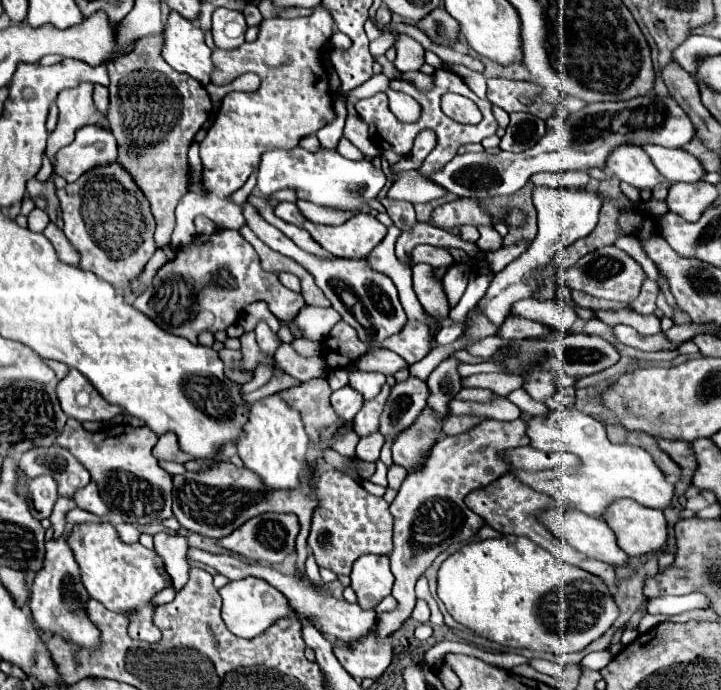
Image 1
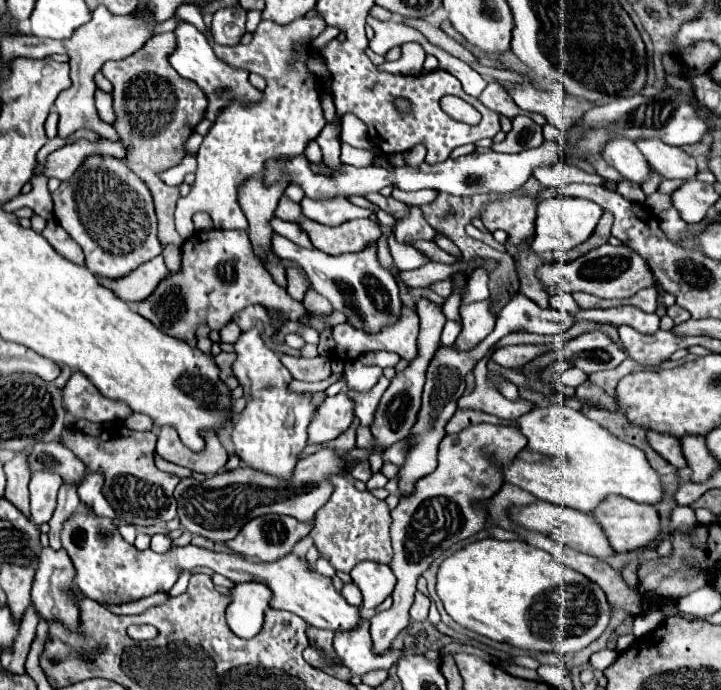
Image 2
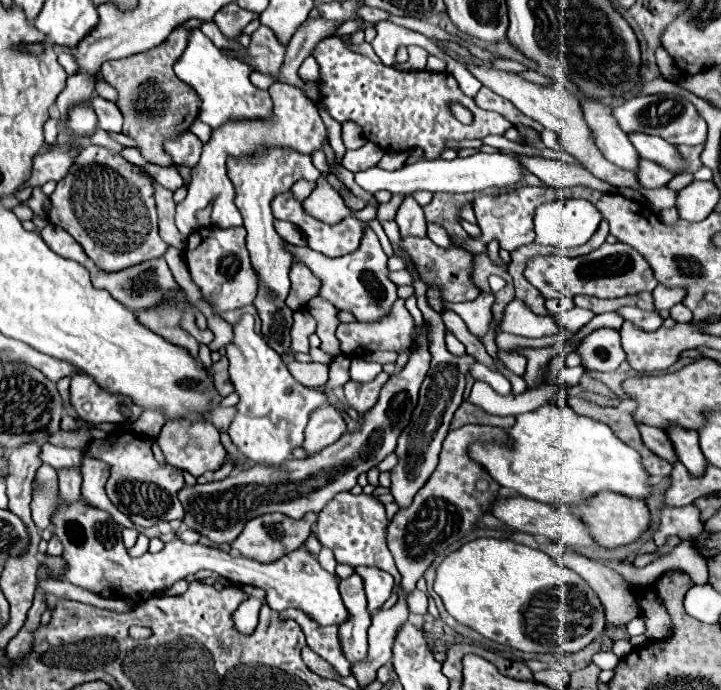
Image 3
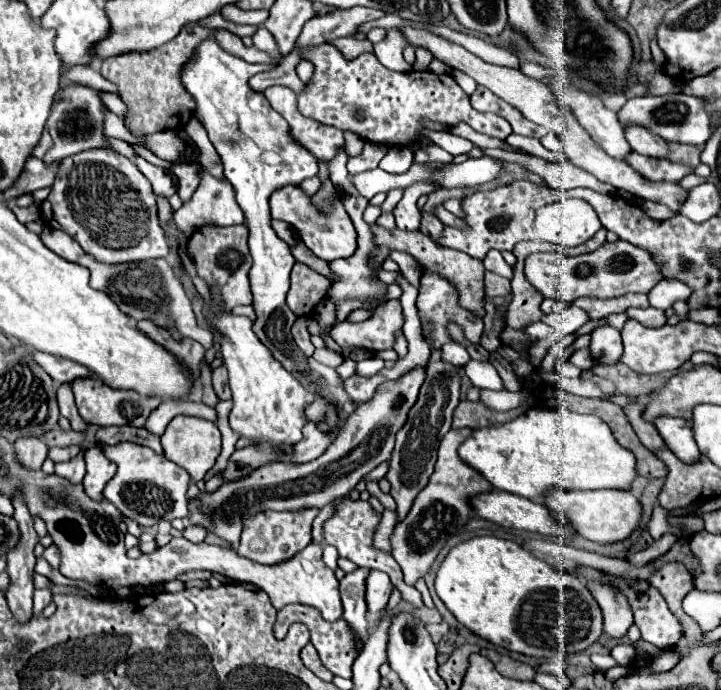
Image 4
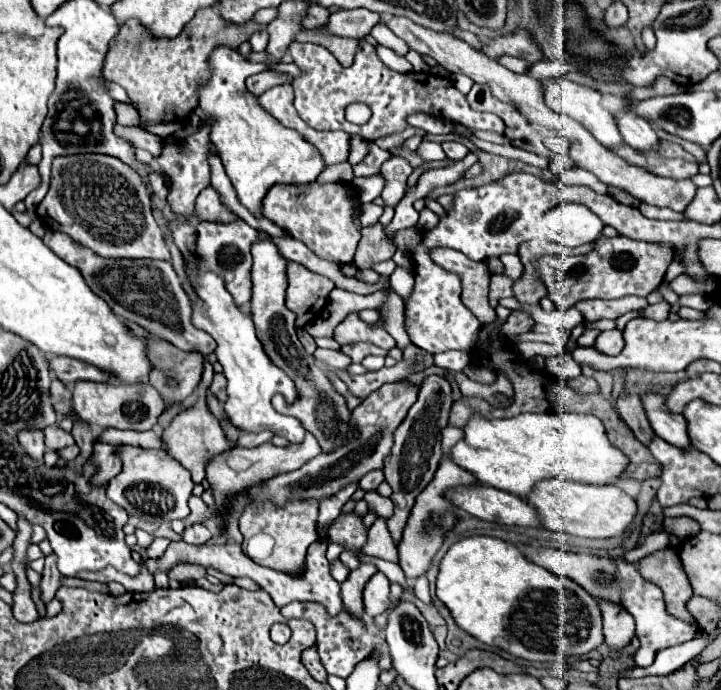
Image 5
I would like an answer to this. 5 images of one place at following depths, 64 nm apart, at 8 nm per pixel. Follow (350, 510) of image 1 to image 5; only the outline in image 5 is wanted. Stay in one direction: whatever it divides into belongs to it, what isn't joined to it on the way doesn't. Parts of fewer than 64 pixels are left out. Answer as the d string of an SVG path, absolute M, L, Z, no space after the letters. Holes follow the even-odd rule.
M346 514L334 520L334 524L328 530L330 542L340 542L344 548L358 550L366 542L366 528L362 524L362 518L356 514ZM362 556L362 562L372 562L372 564L376 564L378 570L388 576L390 582L398 582L402 588L408 588L406 578L404 578L404 572L402 572L402 568L400 568L398 564L392 564L392 562L380 560L380 558L370 558L370 556Z

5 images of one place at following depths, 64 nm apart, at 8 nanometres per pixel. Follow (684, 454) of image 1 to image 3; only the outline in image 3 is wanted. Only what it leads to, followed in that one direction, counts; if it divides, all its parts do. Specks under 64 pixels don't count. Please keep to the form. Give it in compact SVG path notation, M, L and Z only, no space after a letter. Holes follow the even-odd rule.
M636 422L638 430L640 430L640 436L642 436L642 442L654 452L658 454L660 458L668 460L668 462L676 462L676 452L672 448L672 442L668 440L666 432L662 428L654 428L654 426L646 426L642 422Z

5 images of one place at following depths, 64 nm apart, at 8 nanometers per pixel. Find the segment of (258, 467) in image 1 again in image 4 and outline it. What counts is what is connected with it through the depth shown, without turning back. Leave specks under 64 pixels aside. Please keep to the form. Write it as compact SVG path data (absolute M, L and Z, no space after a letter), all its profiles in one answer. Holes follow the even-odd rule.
M218 284L210 286L210 304L204 306L204 320L220 332L220 354L228 370L232 390L230 426L246 438L270 442L276 448L280 444L296 444L302 440L302 426L306 424L304 406L314 400L290 372L286 372L276 358L264 348L264 344L252 332L252 320L232 314L224 302Z

